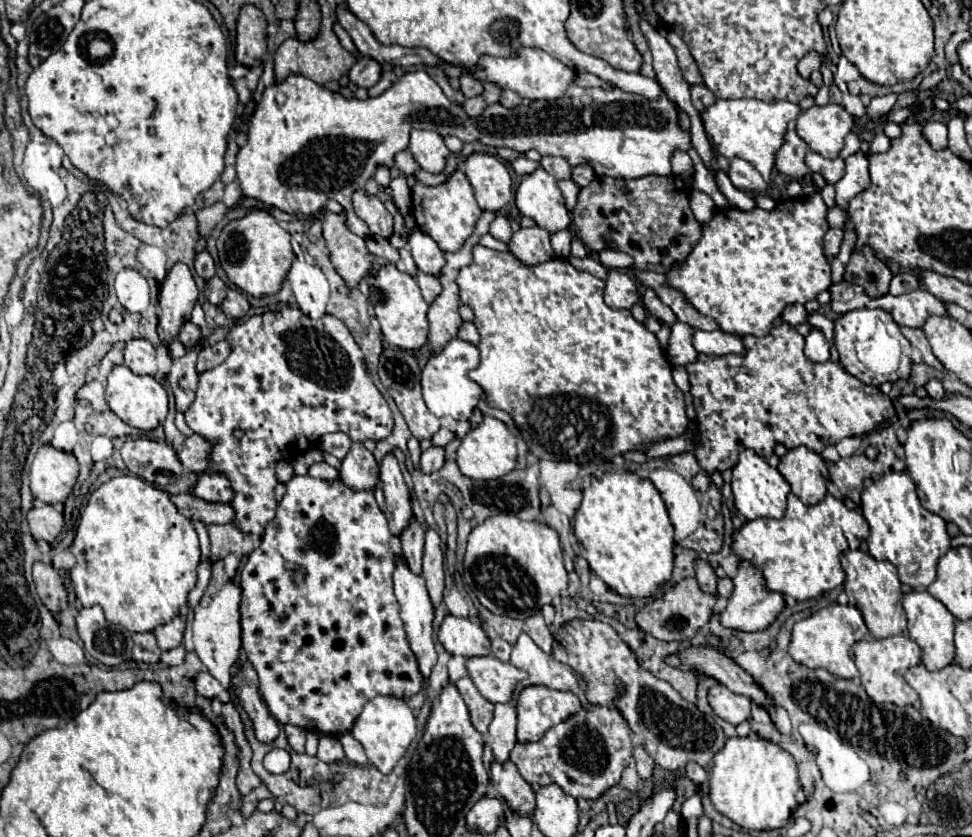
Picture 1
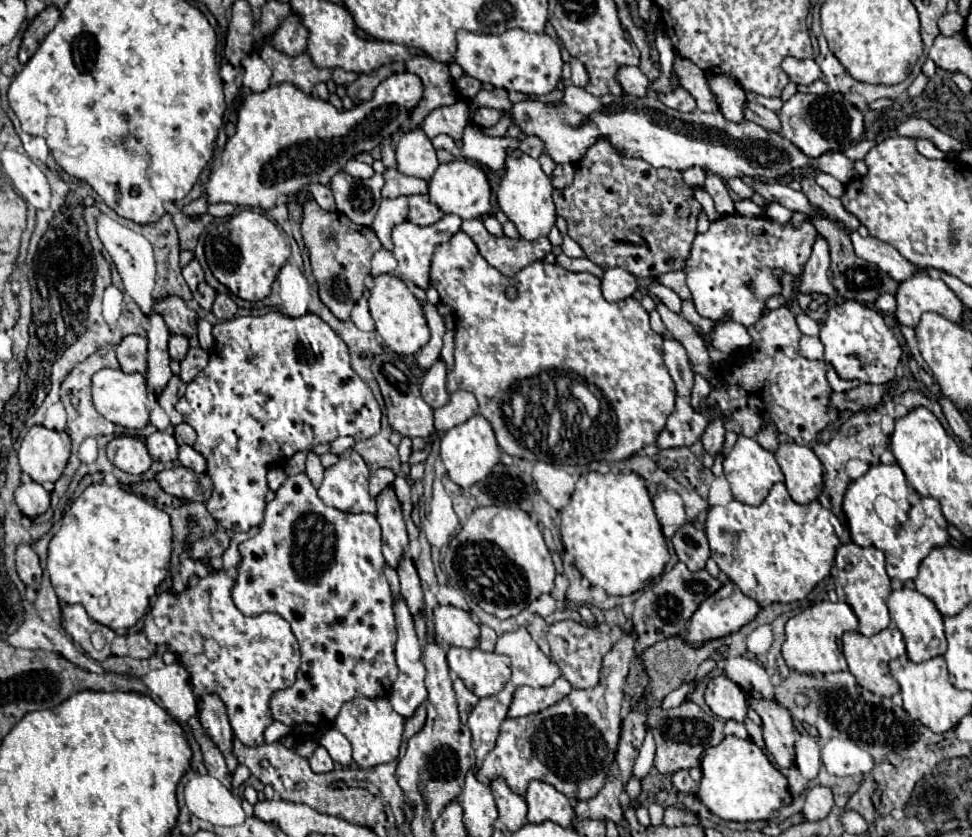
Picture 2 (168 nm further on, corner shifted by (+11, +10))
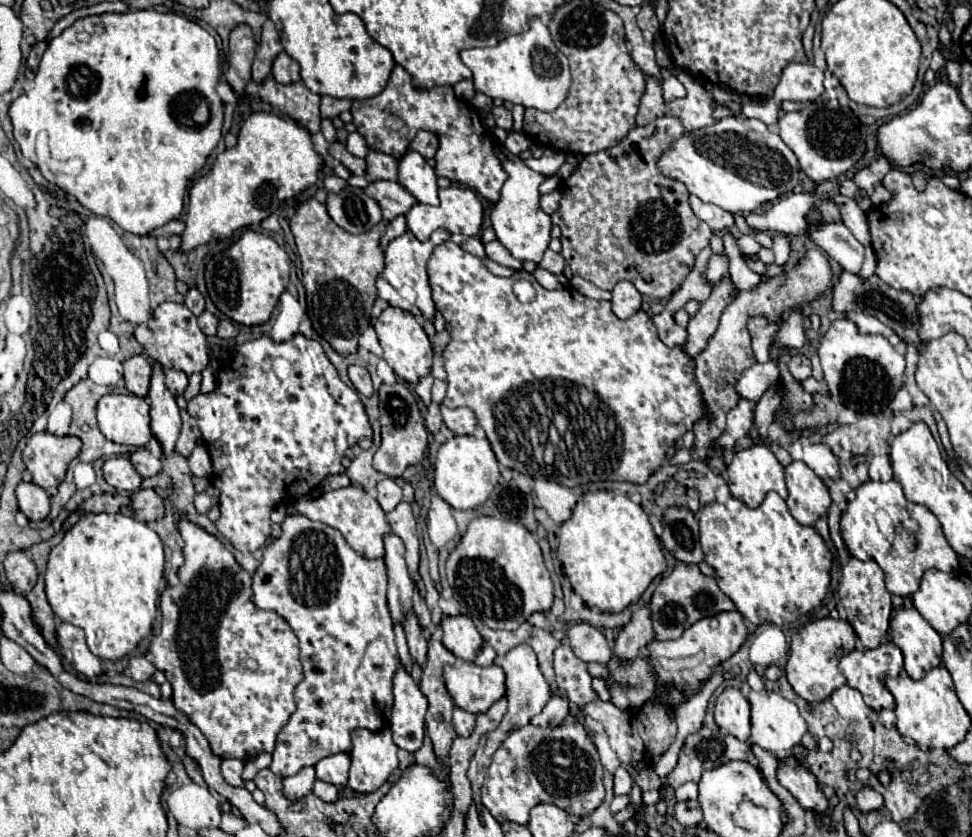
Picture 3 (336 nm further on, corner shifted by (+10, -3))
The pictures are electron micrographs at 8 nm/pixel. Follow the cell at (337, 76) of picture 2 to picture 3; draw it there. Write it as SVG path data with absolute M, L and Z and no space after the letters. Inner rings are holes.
M324 95L322 97L322 105L320 105L320 111L322 111L322 117L336 117L340 115L342 111L348 111L352 105L350 99L336 99L336 97L330 97L330 95Z

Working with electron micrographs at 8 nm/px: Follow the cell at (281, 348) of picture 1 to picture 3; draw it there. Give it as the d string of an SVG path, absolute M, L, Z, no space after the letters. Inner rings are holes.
M298 333L292 339L282 341L282 343L276 343L268 335L262 335L262 337L246 341L242 345L234 345L232 365L228 365L228 369L220 369L218 371L218 375L216 375L216 389L210 391L210 393L200 393L198 397L190 399L188 401L188 413L196 419L198 429L202 431L202 443L204 443L204 447L208 449L208 453L212 457L214 471L212 471L210 483L220 491L220 501L218 501L220 519L216 521L216 529L232 543L234 549L238 549L242 553L252 553L252 551L256 551L258 547L262 547L270 539L270 511L278 503L296 501L298 495L308 495L314 487L318 487L318 483L326 475L344 473L344 467L340 465L340 461L344 457L344 451L348 447L356 447L358 441L364 439L364 437L372 439L372 425L370 425L370 421L366 417L366 409L364 409L364 405L362 405L362 401L358 397L358 391L348 387L346 383L342 383L342 379L338 377L338 371L334 369L334 365L326 357L324 347L318 341L314 341L314 339L310 339L310 337L302 335L302 333Z

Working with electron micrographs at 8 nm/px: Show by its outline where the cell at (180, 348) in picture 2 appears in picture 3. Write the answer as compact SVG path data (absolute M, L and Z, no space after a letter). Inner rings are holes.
M166 369L166 387L172 391L172 395L182 395L186 385L188 385L188 375L178 373L178 369Z

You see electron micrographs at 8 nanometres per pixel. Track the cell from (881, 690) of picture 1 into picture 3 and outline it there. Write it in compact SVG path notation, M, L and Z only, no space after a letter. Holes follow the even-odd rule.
M892 641L878 645L876 649L866 649L866 651L850 651L848 655L844 655L840 659L840 671L844 673L844 677L848 679L848 685L858 689L866 701L866 705L874 711L882 711L882 709L894 709L894 697L892 693L886 689L884 679L886 675L898 675L904 669L904 657L900 647L896 647Z

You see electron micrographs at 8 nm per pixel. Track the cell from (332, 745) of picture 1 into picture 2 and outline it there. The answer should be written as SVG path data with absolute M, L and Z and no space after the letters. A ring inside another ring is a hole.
M319 746L319 748L313 752L313 756L309 758L309 766L311 766L313 772L319 772L319 774L331 772L331 770L335 768L331 756L329 756L329 754L325 752L325 748L321 748L321 746Z

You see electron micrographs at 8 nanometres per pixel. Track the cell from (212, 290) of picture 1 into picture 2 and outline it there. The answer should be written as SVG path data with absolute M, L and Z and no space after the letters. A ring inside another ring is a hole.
M203 282L203 284L199 284L197 292L193 294L193 300L195 300L203 310L211 310L213 300L215 300L215 290L213 290L207 282Z

